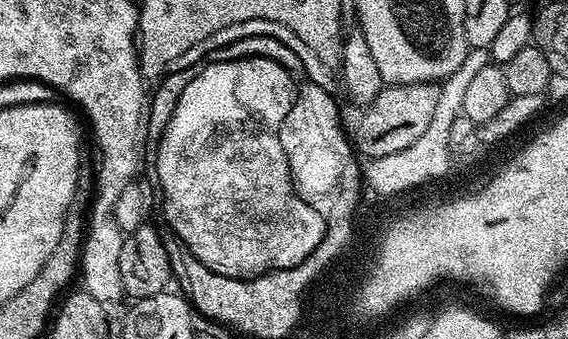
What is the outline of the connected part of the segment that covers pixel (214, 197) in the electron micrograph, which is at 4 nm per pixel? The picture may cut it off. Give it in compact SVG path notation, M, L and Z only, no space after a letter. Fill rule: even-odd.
M249 56L246 60L224 60L222 58L216 60L216 64L207 64L203 69L200 67L195 73L193 82L189 82L189 86L185 86L185 90L181 90L181 98L177 98L173 118L169 118L169 126L165 126L165 134L159 143L157 166L153 172L154 175L159 175L157 188L161 193L161 212L163 208L168 229L177 233L189 246L190 252L215 273L223 274L225 277L250 280L273 269L289 269L299 265L312 252L313 247L321 242L325 226L317 210L296 194L295 184L291 180L289 162L285 158L285 150L281 150L279 128L285 122L295 101L296 77L285 71L277 62L266 60L260 56Z

